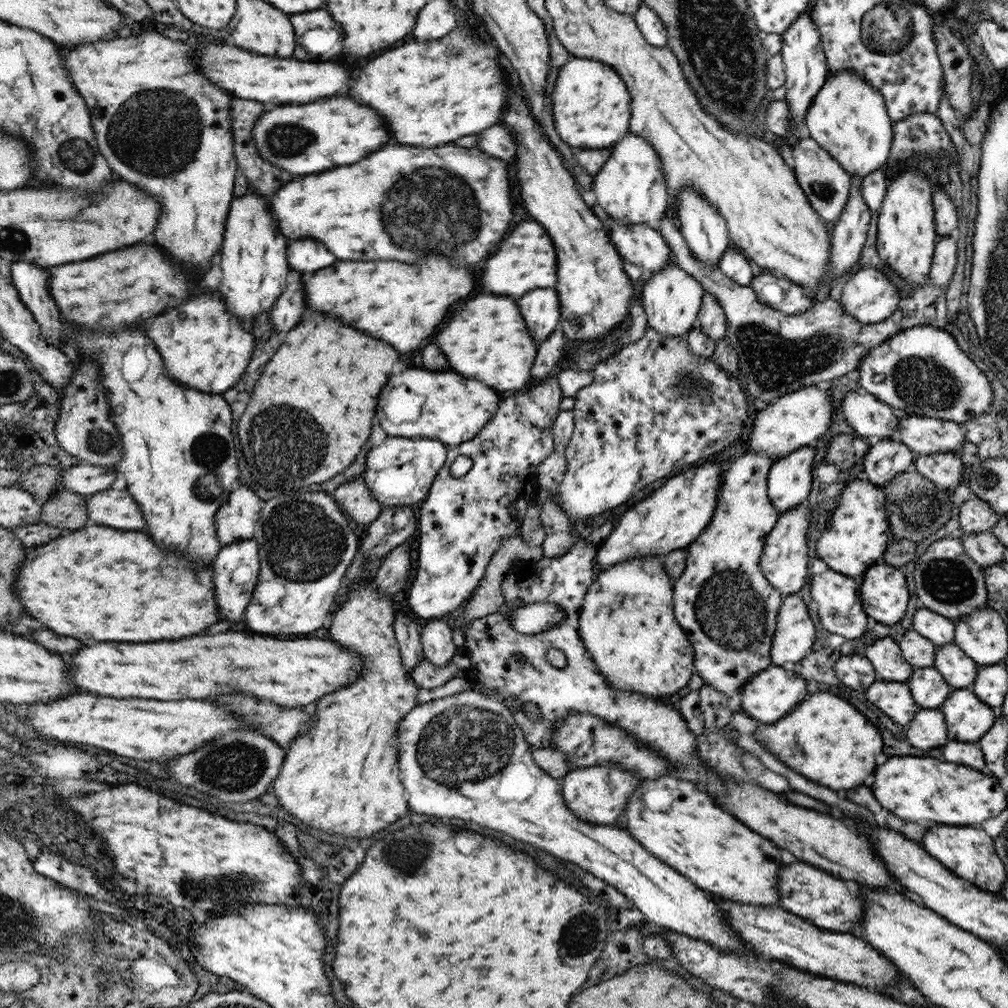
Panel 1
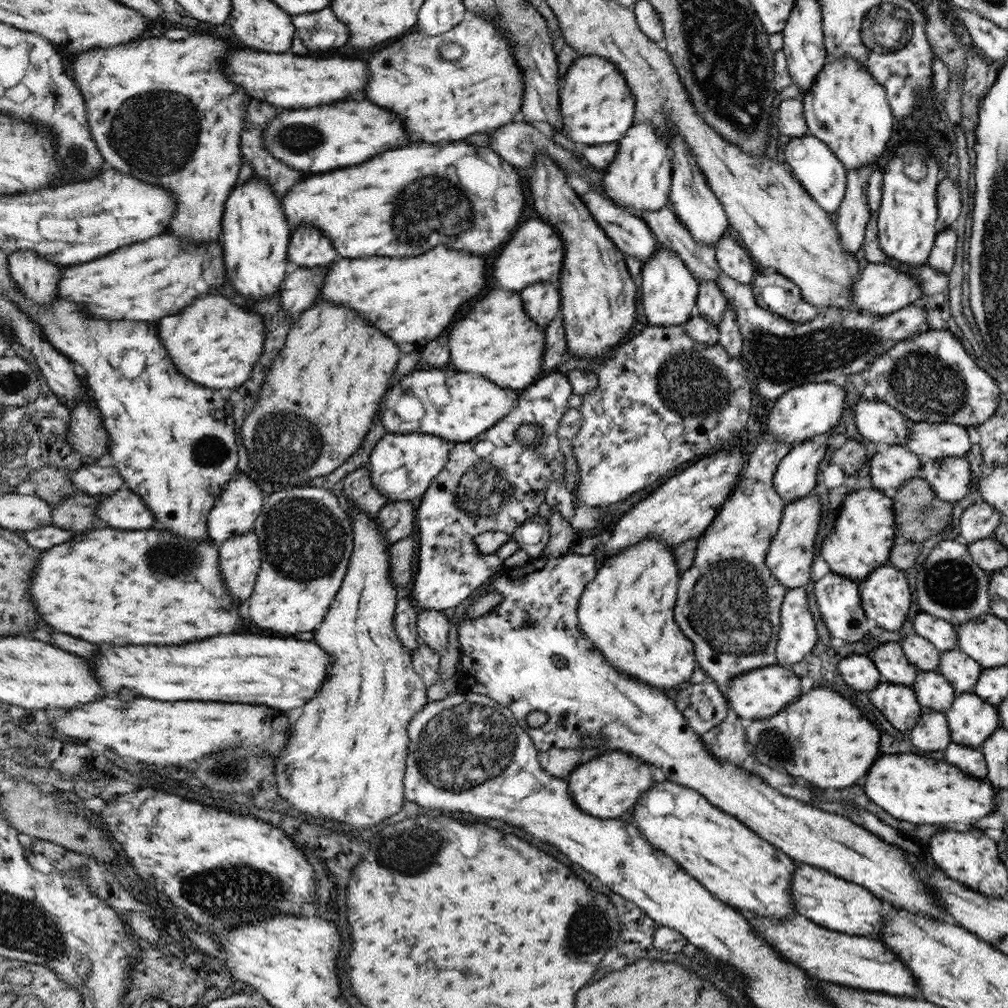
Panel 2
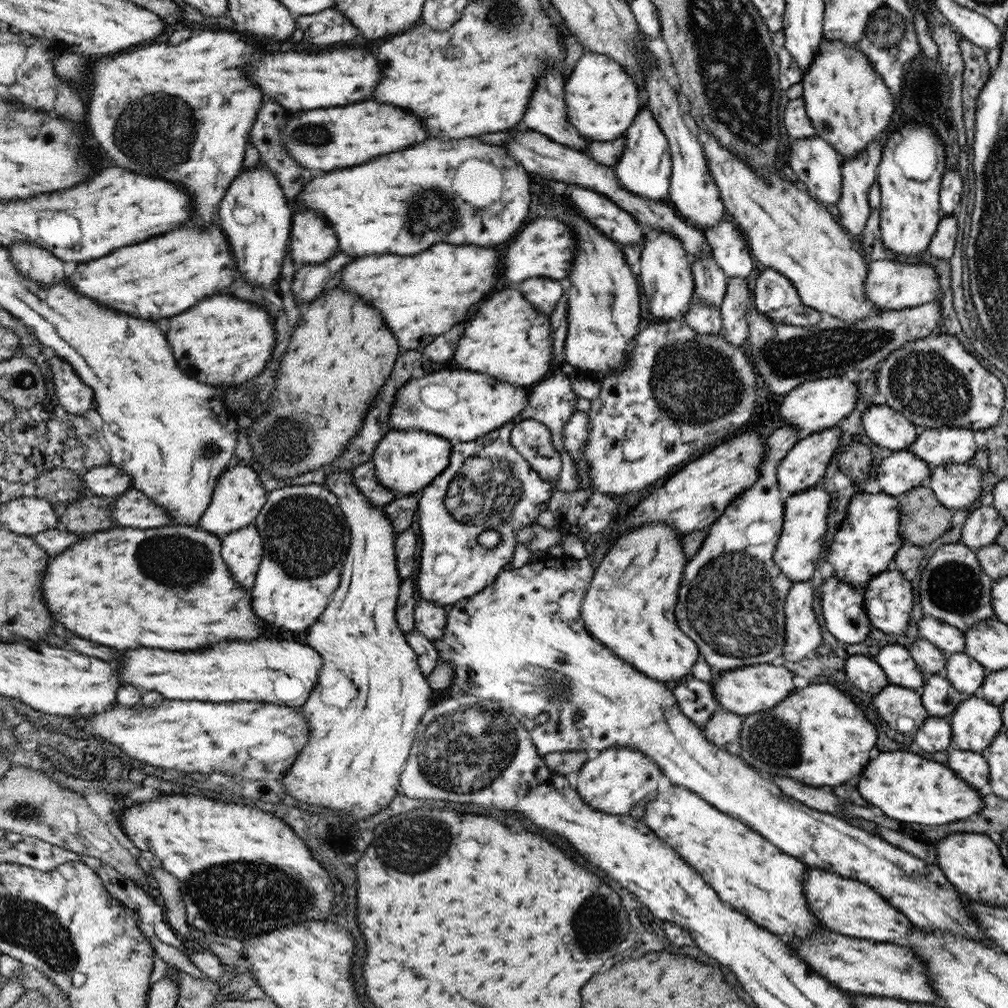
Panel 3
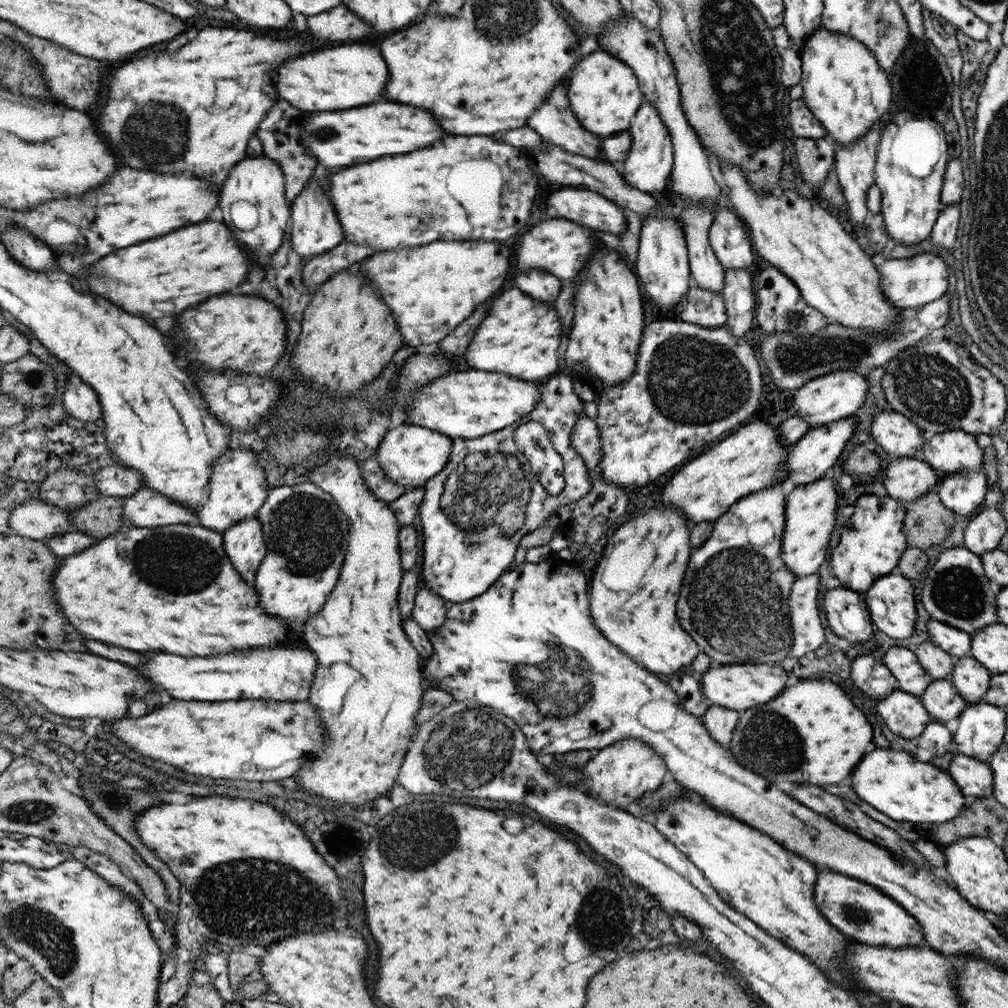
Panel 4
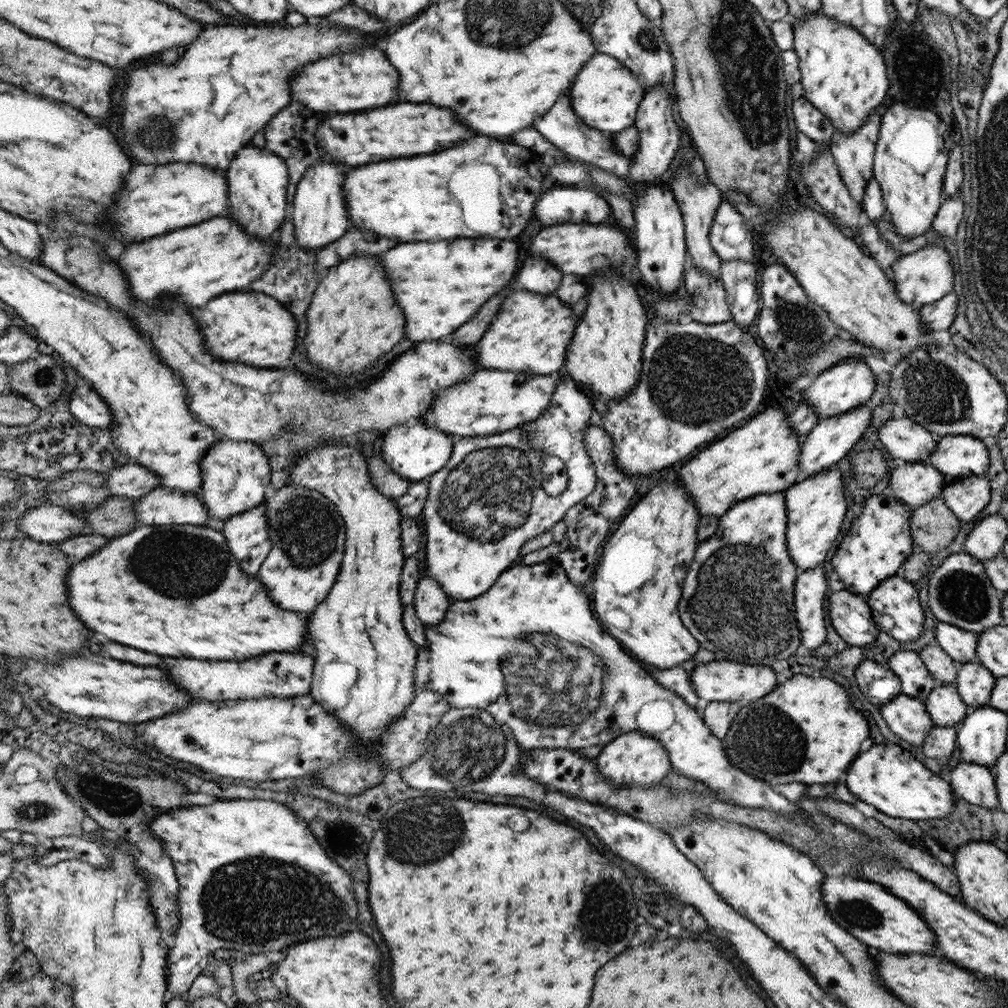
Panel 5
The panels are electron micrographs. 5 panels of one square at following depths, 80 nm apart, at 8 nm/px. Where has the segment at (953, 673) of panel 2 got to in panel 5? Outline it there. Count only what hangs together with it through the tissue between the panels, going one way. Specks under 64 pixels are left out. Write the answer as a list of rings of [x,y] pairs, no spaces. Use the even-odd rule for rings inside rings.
[[[966,662],[960,665],[954,685],[966,704],[978,708],[989,704],[996,677],[982,663]]]

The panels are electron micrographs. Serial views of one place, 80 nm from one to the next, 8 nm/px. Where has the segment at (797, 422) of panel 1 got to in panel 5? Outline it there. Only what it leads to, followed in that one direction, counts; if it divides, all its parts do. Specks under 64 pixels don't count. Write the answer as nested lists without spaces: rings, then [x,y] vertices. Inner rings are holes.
[[[849,358],[828,368],[812,382],[807,390],[802,390],[804,398],[802,402],[810,404],[816,410],[818,420],[821,421],[824,418],[840,416],[844,412],[852,412],[856,408],[864,406],[872,398],[874,389],[876,389],[876,380],[874,380],[874,374],[866,360],[864,358]]]

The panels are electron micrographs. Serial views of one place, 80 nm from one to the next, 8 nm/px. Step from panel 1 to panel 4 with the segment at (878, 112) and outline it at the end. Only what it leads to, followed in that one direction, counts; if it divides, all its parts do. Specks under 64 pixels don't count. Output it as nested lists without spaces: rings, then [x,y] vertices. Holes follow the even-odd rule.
[[[821,24],[817,31],[809,36],[804,51],[801,52],[801,81],[803,88],[803,99],[825,126],[827,136],[835,146],[848,146],[856,144],[861,136],[873,130],[878,123],[884,124],[882,116],[888,112],[892,102],[890,82],[886,72],[882,70],[877,57],[862,41],[844,33],[837,33],[827,29]]]

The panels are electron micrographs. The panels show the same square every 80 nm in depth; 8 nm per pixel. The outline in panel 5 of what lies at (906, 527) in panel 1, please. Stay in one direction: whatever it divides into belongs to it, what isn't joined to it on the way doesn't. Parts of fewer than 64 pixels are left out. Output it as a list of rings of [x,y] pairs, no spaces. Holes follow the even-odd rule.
[[[940,496],[928,504],[913,508],[911,532],[919,550],[927,553],[940,552],[952,544],[962,523]]]

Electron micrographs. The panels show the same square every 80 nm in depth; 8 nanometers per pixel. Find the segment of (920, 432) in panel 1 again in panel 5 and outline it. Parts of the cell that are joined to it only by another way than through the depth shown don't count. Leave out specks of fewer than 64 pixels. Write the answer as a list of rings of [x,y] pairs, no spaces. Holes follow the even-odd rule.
[[[950,434],[939,437],[938,442],[927,464],[937,468],[948,479],[986,475],[989,452],[980,439]]]

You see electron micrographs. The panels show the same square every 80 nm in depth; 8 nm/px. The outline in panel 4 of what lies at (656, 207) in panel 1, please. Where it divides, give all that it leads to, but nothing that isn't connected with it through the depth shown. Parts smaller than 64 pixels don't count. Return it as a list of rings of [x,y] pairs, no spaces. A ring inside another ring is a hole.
[[[643,102],[633,119],[628,132],[631,134],[632,143],[629,156],[620,164],[620,173],[634,188],[648,192],[658,197],[668,193],[670,175],[673,172],[673,135],[668,125],[661,119],[658,109],[648,102]]]

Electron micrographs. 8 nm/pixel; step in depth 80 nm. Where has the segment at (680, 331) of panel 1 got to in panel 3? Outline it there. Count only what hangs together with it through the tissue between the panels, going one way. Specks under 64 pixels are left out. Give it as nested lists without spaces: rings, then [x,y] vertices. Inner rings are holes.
[[[654,229],[644,237],[639,279],[648,299],[648,308],[655,322],[682,320],[694,300],[696,291],[696,281],[693,279],[692,264],[687,250],[678,237],[664,231]]]

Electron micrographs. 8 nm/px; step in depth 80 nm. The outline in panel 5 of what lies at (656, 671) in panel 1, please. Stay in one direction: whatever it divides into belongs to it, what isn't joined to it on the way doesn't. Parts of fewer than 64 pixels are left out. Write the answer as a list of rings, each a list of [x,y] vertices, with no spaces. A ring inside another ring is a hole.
[[[678,477],[675,480],[664,478],[624,515],[623,521],[612,532],[602,550],[602,556],[596,562],[590,588],[595,611],[598,612],[602,624],[625,647],[626,652],[642,664],[651,664],[662,670],[688,667],[693,656],[700,650],[700,641],[682,624],[678,614],[678,600],[682,598],[686,572],[689,572],[694,554],[697,554],[697,547],[700,546],[699,508],[693,498],[684,492]]]

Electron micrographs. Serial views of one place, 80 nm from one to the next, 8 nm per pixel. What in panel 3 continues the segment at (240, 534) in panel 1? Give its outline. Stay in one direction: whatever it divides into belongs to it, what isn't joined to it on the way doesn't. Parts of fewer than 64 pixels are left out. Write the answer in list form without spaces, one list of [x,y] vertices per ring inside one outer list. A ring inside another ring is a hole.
[[[238,460],[222,472],[216,490],[213,492],[212,502],[199,520],[198,527],[222,538],[224,535],[229,535],[239,528],[254,523],[266,502],[268,502],[268,492],[264,490],[256,471],[250,465]]]

